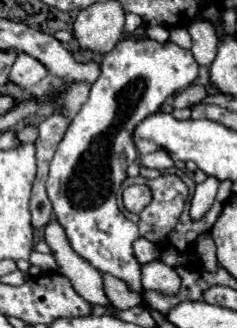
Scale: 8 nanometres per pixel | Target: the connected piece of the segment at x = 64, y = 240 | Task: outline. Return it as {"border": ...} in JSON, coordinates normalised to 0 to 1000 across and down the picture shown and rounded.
{"border":[[[236,668],[194,686],[186,735],[219,759],[219,777],[245,802],[245,832],[270,832],[270,845],[304,857],[304,875],[321,881],[321,893],[338,893],[338,905],[354,905],[380,930],[473,936],[439,893],[430,832],[304,759],[270,692]]]}

